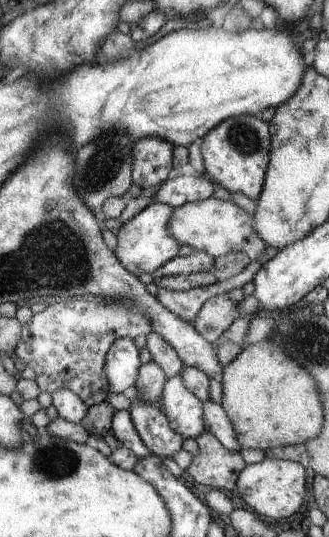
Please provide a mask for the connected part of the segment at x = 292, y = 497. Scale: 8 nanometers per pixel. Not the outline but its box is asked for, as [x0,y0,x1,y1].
[235,458,306,519]

